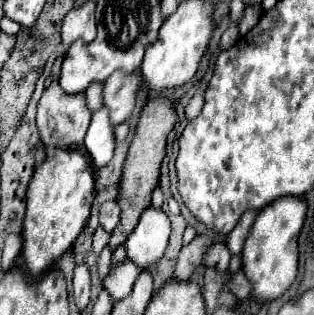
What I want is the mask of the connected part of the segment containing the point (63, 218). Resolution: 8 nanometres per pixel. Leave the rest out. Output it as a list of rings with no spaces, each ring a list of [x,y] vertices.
[[[56,148],[54,156],[46,158],[36,168],[32,184],[28,186],[28,206],[24,216],[24,246],[22,256],[30,274],[38,276],[48,268],[60,254],[72,248],[74,240],[88,222],[90,206],[94,200],[94,168],[80,150]]]

